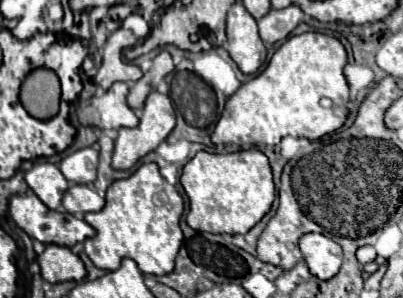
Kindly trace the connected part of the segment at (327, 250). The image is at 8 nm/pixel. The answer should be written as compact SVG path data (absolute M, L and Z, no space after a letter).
M304 234L300 238L300 250L316 278L330 280L338 274L342 266L342 248L334 240L322 234Z

